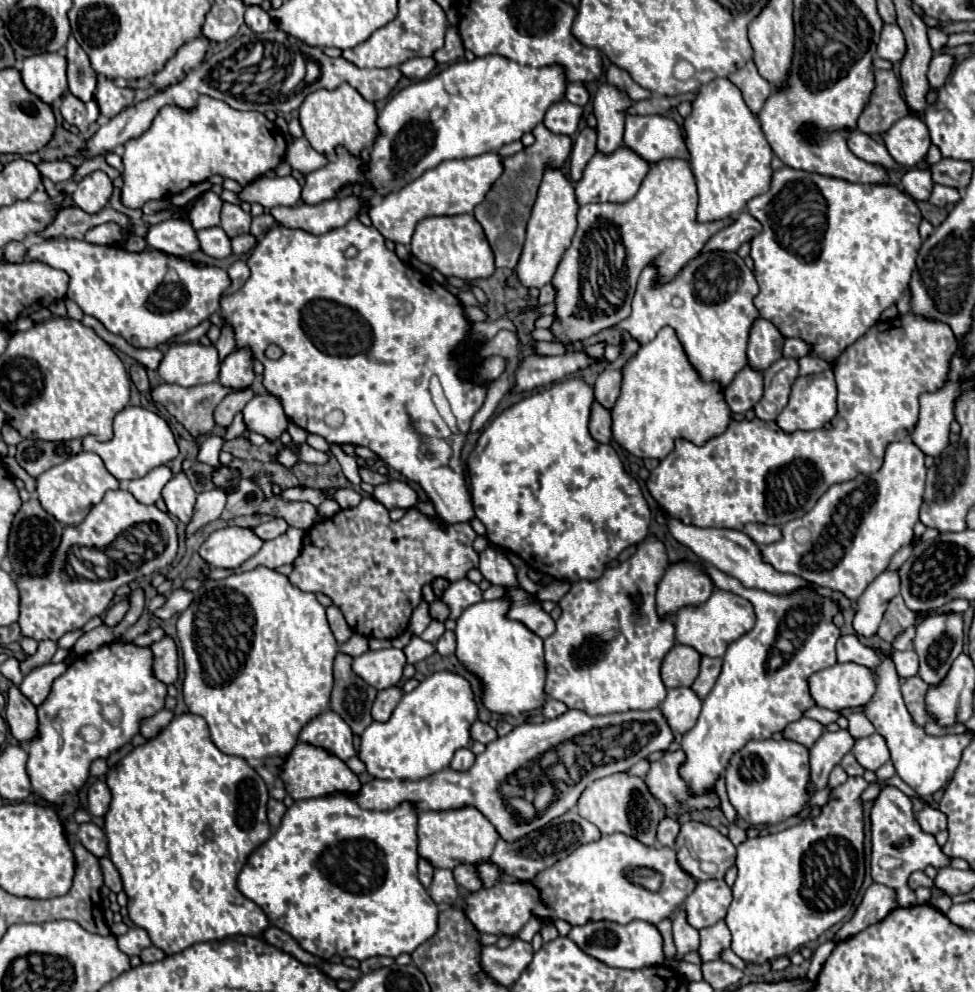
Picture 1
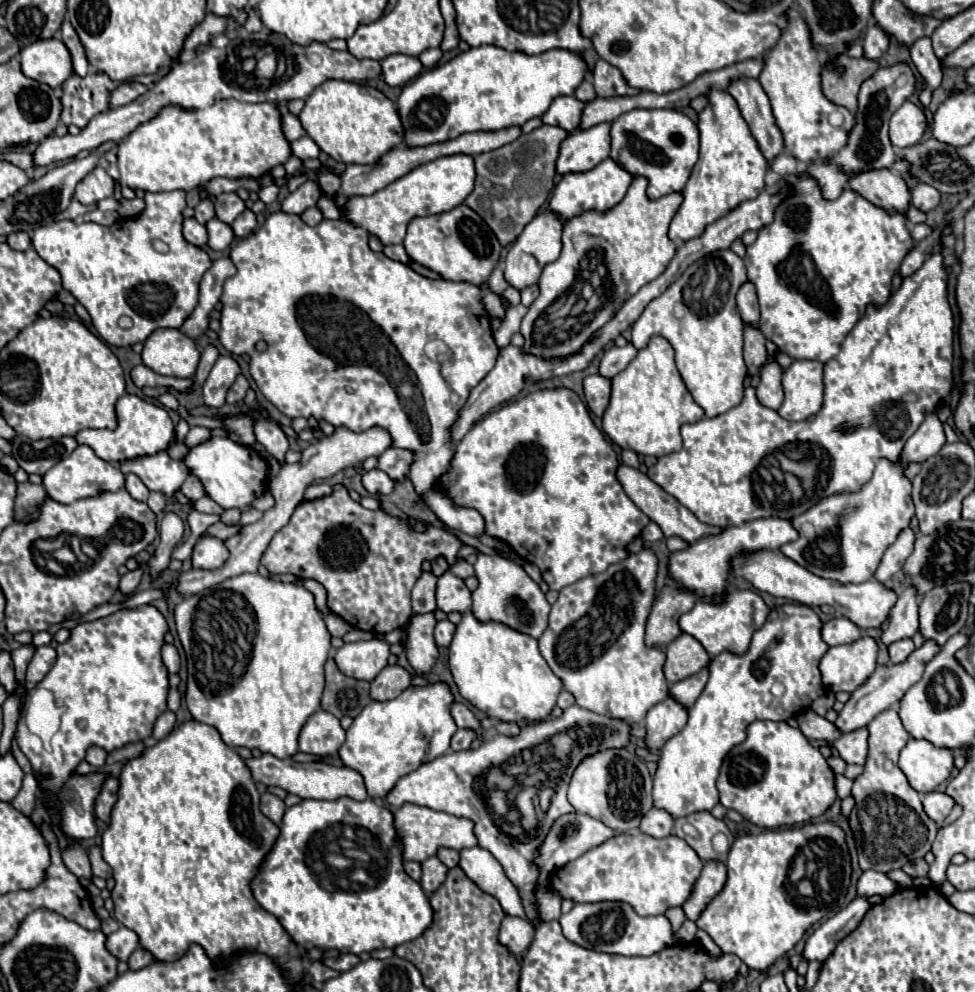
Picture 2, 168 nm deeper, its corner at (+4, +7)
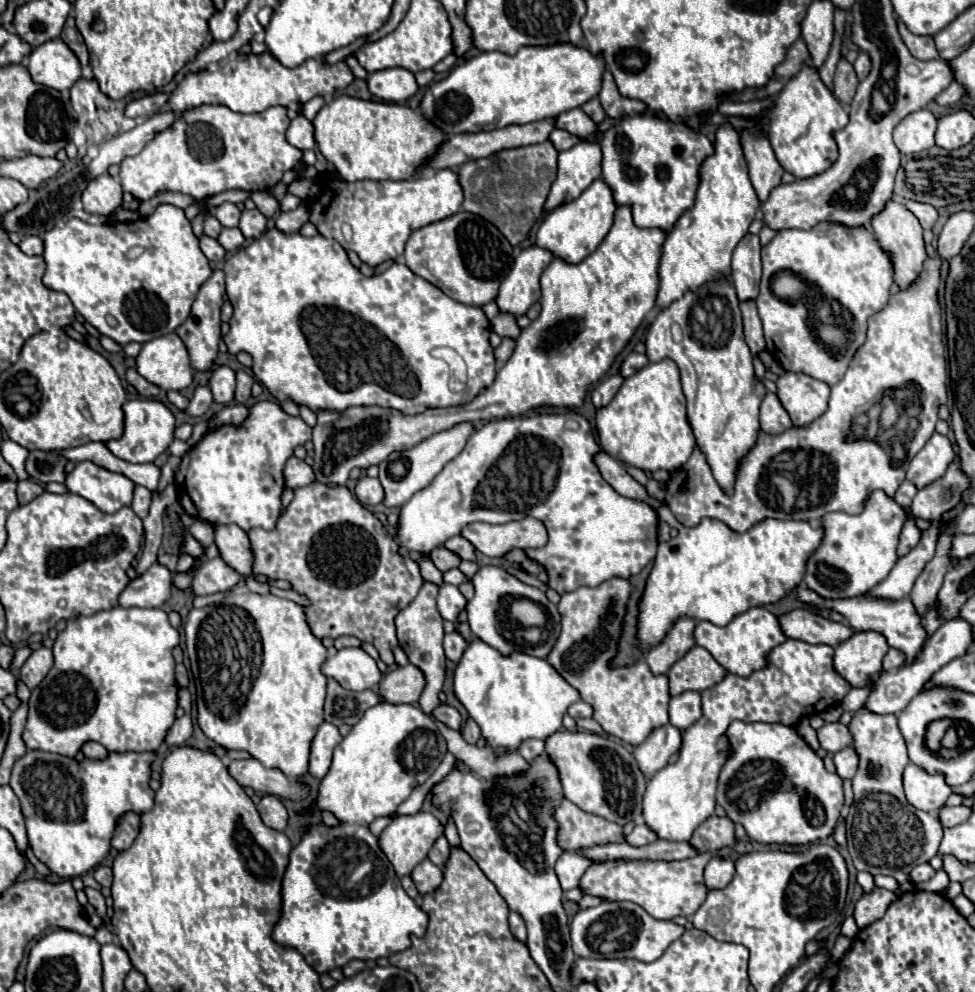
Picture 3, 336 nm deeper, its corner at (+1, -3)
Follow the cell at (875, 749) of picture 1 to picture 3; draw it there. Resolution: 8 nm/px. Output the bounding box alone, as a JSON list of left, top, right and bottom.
[835,748,859,780]

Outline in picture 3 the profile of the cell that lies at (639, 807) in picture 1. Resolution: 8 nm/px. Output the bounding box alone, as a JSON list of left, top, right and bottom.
[545,732,645,826]

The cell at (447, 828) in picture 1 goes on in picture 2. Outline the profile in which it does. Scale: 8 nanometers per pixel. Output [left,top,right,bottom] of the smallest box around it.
[392,804,476,862]

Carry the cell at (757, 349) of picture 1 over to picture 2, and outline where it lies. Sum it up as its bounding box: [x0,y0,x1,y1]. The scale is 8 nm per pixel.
[736,282,760,328]

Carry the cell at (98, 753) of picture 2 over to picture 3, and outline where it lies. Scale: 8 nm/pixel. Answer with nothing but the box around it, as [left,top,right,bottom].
[83,742,107,760]

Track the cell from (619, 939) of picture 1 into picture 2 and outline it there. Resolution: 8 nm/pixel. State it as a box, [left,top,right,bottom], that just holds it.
[560,902,674,956]

